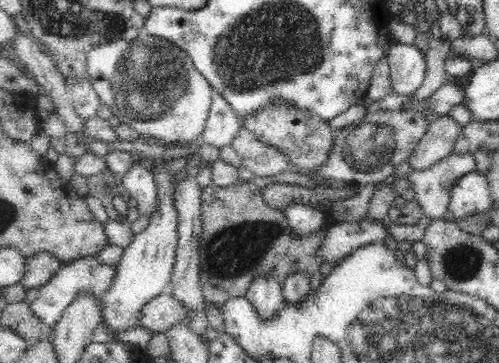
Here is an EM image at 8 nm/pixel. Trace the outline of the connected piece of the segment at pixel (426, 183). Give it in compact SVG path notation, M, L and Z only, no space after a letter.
M450 155L430 167L415 169L407 177L416 192L415 201L428 220L443 218L449 210L452 187L468 173L475 172L472 155Z

